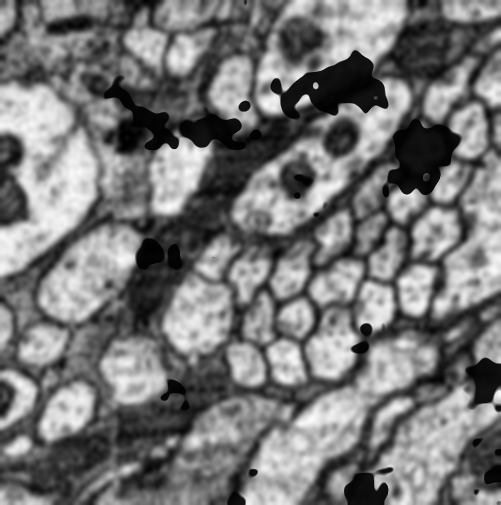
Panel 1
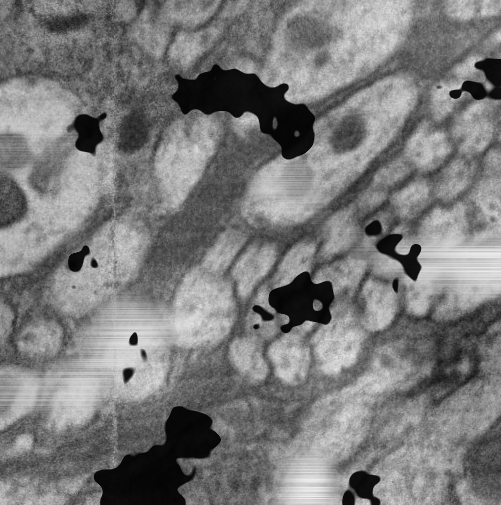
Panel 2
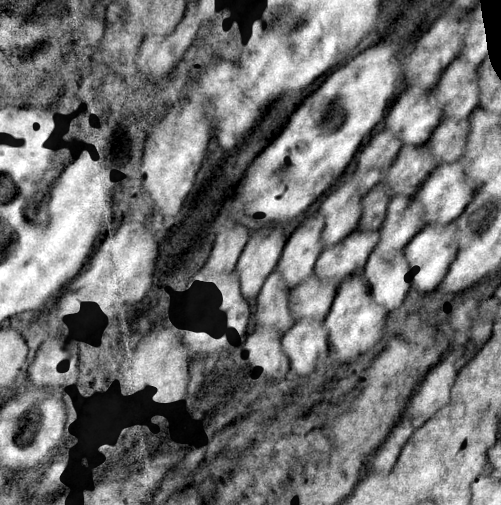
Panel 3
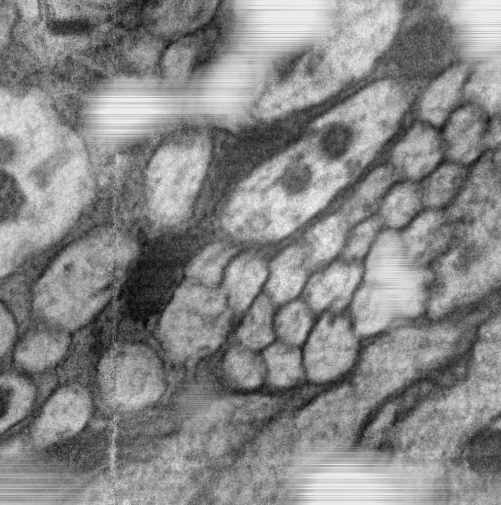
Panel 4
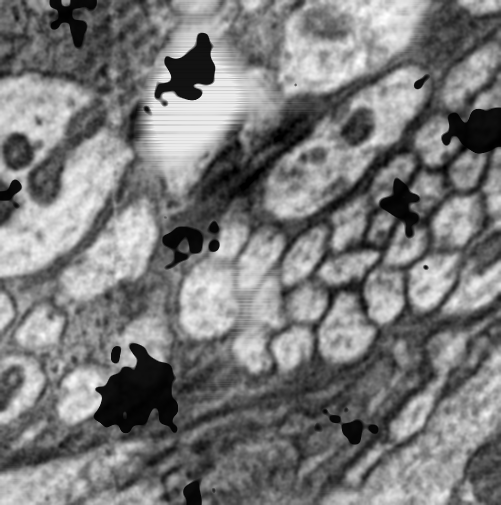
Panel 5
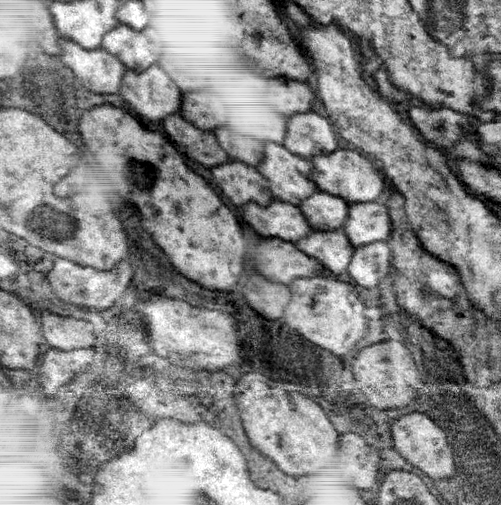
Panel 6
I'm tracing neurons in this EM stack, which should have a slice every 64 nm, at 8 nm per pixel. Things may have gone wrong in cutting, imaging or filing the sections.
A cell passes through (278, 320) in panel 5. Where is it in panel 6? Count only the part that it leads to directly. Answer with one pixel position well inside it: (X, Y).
(333, 247)

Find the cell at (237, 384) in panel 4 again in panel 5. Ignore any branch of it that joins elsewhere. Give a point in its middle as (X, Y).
(251, 346)

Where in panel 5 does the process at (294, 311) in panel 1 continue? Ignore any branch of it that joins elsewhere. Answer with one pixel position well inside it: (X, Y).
(307, 303)

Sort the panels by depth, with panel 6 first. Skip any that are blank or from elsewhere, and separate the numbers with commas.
6, 4, 1, 2, 3, 5

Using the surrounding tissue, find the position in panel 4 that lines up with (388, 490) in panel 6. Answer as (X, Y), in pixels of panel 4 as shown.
(11, 386)

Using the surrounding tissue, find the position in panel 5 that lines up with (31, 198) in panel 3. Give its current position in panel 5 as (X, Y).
(42, 165)

